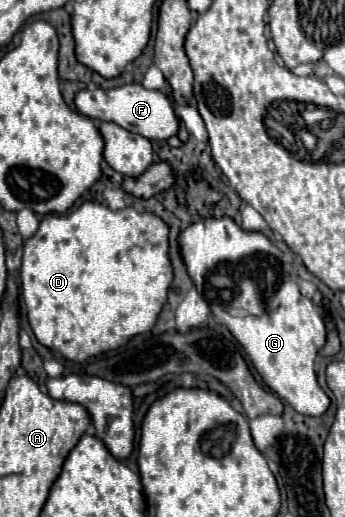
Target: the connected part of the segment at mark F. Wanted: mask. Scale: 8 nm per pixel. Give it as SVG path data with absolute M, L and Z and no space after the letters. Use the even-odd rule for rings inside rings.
M124 84L120 88L110 90L80 90L74 102L80 114L100 122L114 122L134 134L142 134L148 140L168 140L170 136L178 134L180 120L168 96L160 90L146 90L142 84Z

